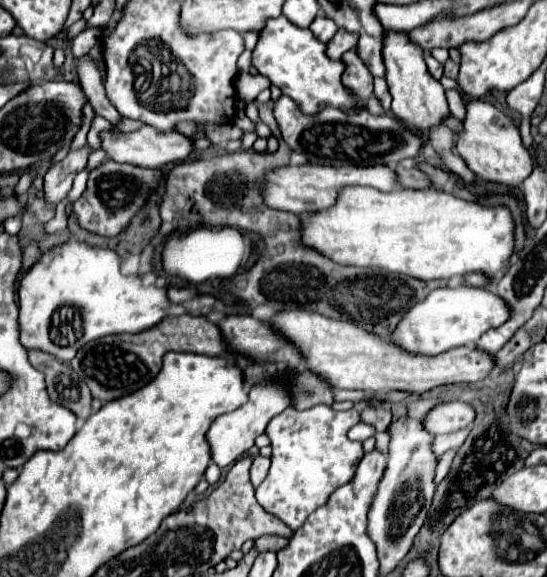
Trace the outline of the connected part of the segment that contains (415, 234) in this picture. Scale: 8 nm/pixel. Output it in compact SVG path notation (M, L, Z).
M348 186L340 192L336 206L324 212L316 212L302 224L302 240L314 250L322 250L324 256L346 266L374 266L396 274L406 274L418 280L450 280L464 278L466 274L480 272L492 284L504 268L508 268L510 256L516 244L516 222L508 206L482 206L480 202L462 200L454 194L446 194L436 188L428 190L394 190L380 192L364 186Z

